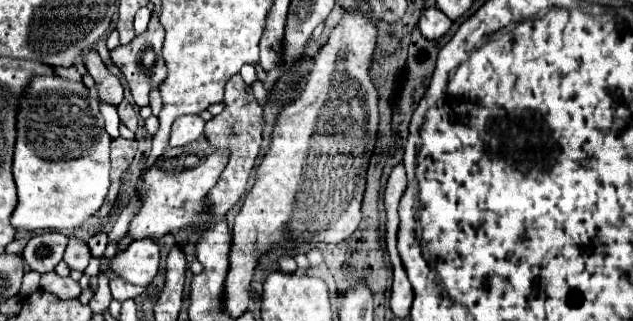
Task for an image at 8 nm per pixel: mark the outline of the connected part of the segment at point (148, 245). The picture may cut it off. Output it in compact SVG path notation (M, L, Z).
M138 239L132 241L124 251L116 251L116 255L106 259L106 267L120 279L146 287L156 271L158 271L160 251L154 239Z

